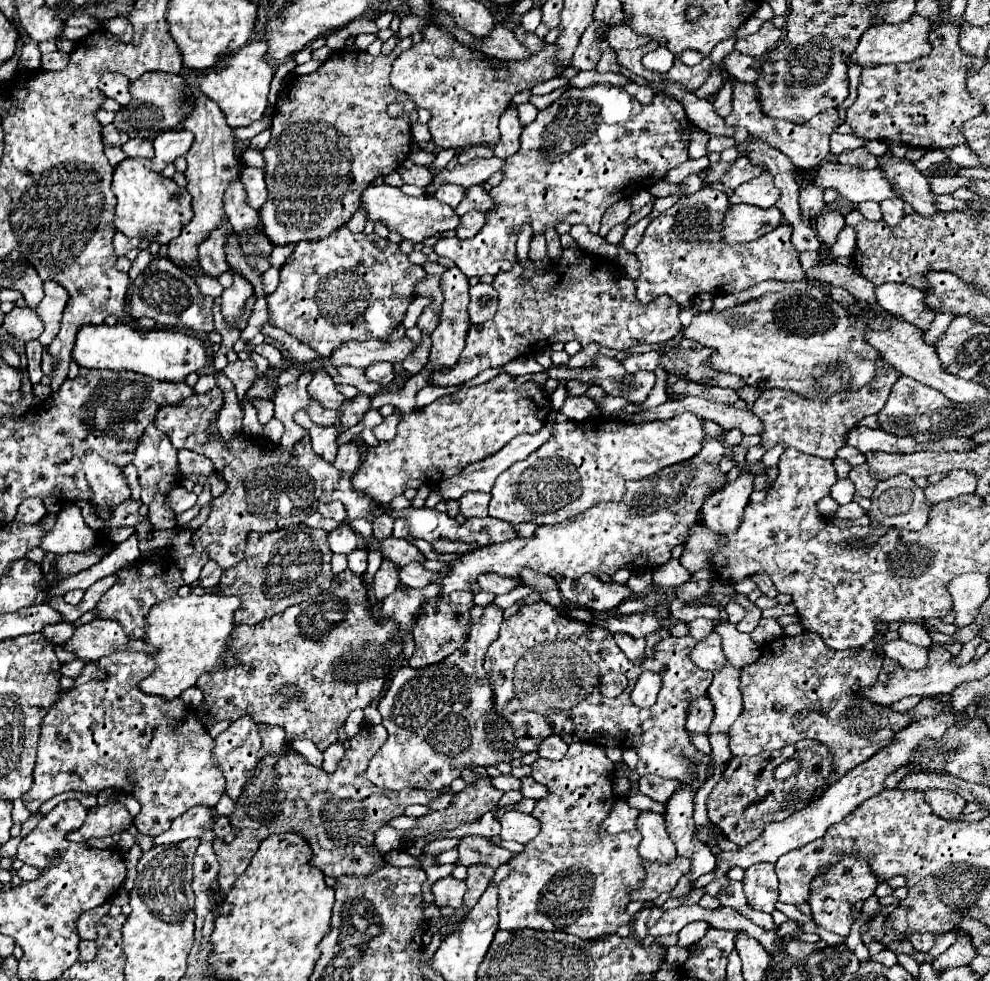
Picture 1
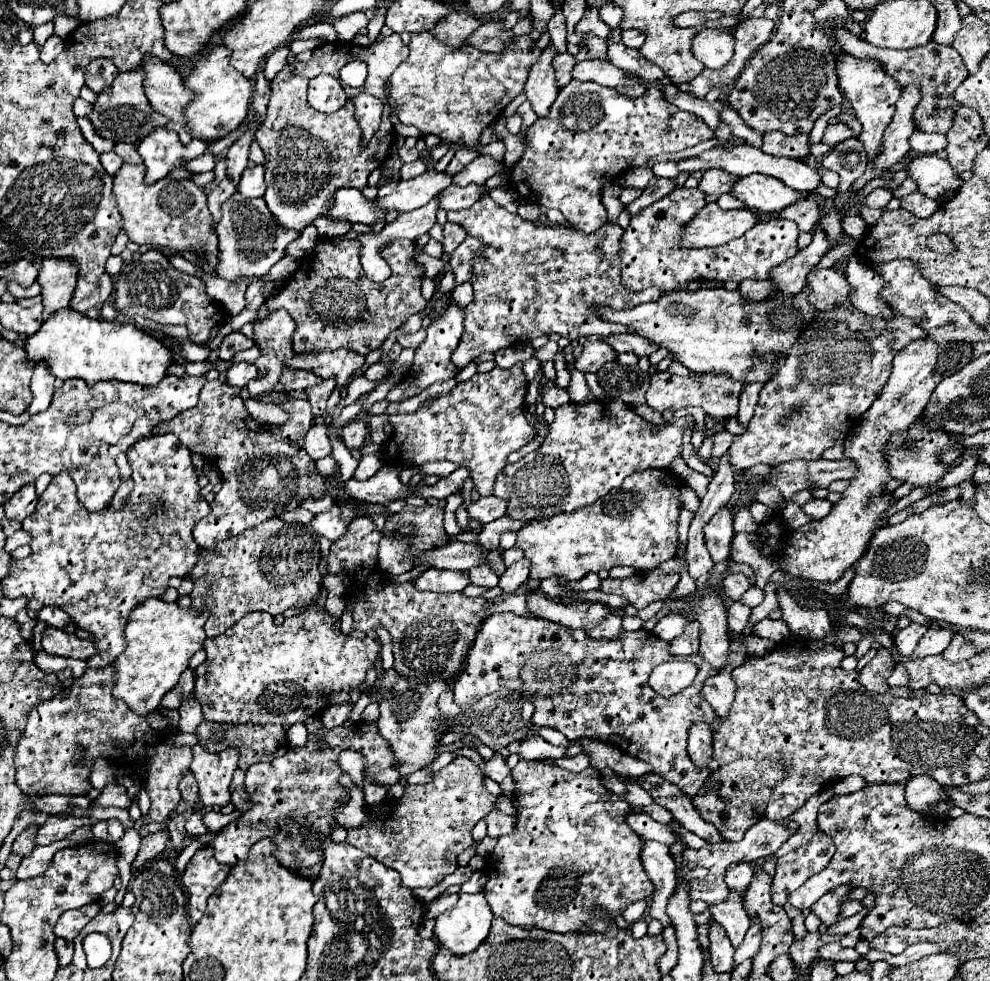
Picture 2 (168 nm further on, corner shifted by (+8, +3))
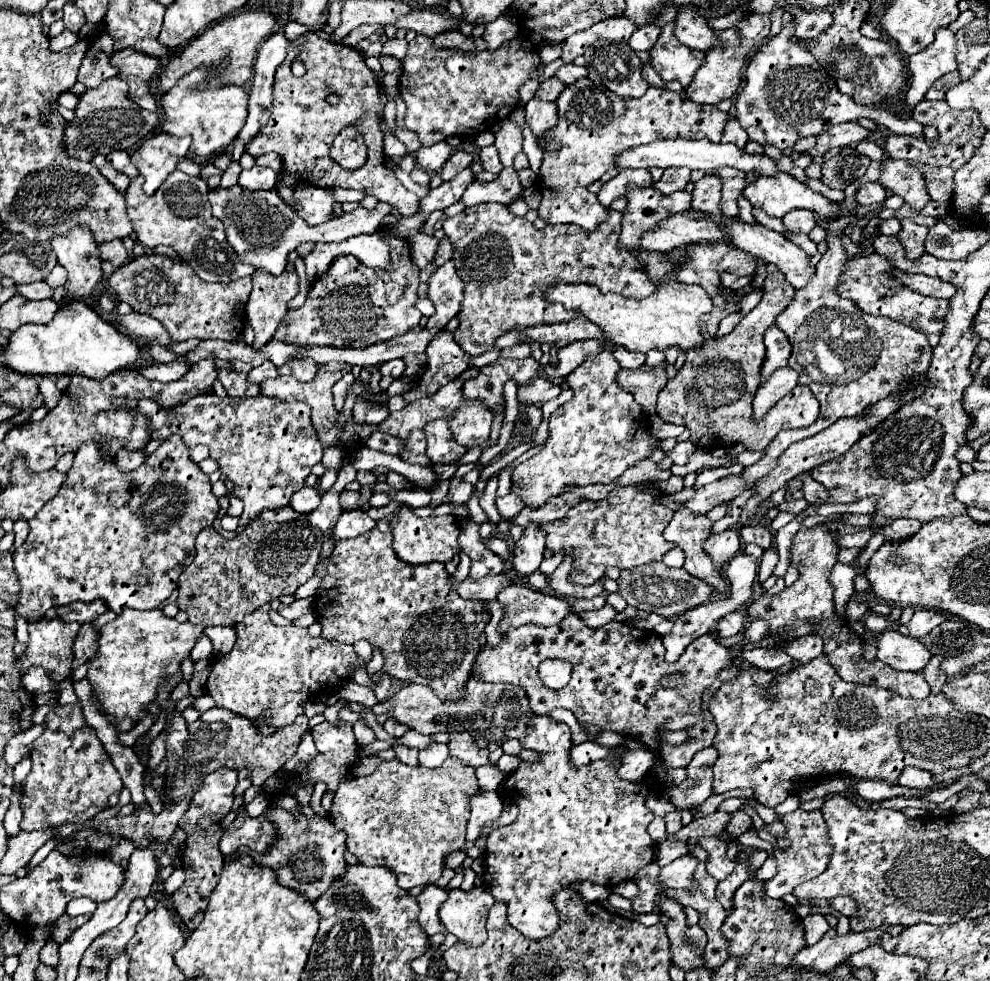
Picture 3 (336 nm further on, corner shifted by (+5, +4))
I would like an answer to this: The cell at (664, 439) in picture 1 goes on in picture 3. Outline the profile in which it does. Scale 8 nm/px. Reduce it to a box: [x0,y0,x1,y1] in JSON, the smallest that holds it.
[511,348,661,508]

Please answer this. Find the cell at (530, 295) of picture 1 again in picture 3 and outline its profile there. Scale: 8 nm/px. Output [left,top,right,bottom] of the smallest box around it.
[443,204,655,356]

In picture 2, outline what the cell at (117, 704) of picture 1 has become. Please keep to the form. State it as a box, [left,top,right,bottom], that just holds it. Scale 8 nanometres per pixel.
[14,665,192,823]

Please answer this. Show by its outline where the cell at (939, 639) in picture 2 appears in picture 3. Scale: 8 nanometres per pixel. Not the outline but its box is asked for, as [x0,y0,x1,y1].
[877,630,931,672]

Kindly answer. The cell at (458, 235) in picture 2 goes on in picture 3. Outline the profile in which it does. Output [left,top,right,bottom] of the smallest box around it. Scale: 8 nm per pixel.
[435,236,455,266]

